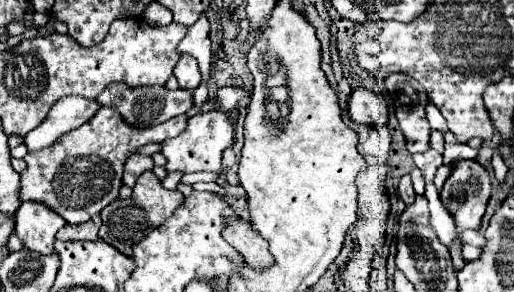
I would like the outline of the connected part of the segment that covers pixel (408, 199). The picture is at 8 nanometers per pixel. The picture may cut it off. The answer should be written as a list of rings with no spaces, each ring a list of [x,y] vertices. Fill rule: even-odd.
[[[403,175],[401,177],[401,181],[399,181],[399,195],[405,201],[405,205],[411,205],[415,201],[415,191],[413,191],[411,177],[409,175]]]

